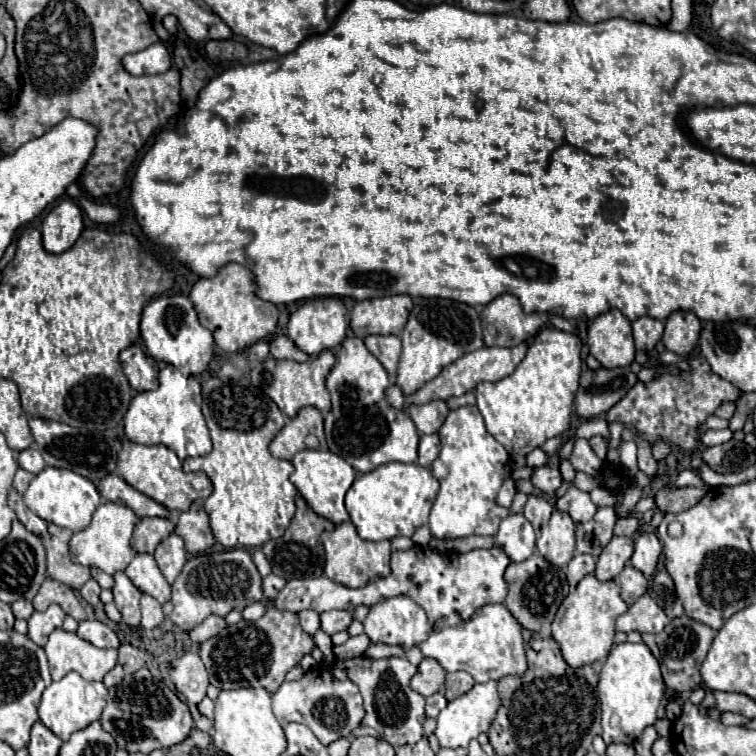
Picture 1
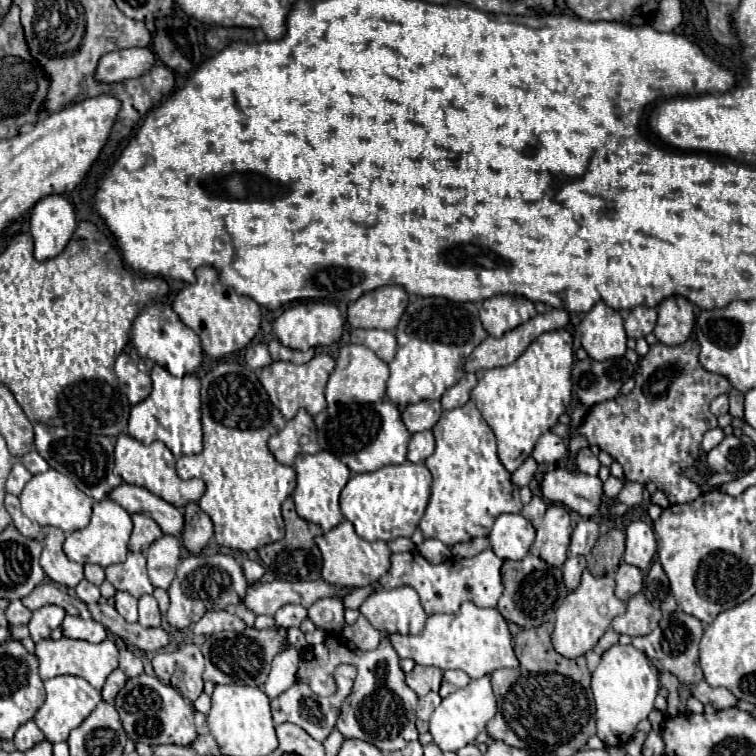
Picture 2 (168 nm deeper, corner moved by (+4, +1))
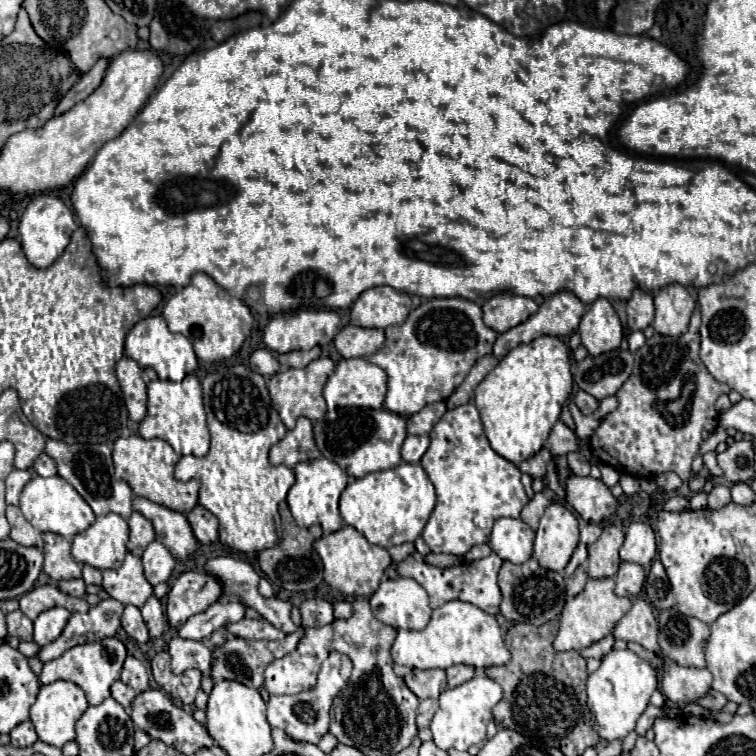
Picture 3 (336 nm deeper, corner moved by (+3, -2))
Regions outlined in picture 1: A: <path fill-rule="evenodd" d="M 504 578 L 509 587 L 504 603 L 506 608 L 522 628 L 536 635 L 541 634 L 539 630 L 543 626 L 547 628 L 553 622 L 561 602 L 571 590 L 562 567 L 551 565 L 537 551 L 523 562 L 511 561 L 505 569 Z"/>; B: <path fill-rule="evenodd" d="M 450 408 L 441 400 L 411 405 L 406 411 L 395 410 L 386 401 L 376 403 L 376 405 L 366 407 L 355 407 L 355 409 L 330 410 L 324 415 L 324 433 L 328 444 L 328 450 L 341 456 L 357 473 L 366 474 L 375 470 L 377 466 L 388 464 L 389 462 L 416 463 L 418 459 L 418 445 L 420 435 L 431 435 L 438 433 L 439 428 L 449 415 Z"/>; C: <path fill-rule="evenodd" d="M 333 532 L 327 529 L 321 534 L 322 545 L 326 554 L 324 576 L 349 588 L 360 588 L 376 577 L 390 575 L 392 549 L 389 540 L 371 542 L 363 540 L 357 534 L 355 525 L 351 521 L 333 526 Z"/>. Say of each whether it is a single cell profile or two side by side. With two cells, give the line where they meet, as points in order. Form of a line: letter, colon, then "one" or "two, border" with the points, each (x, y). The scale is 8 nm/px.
A: one
B: two, border (406, 410), (406, 414), (420, 434)
C: one

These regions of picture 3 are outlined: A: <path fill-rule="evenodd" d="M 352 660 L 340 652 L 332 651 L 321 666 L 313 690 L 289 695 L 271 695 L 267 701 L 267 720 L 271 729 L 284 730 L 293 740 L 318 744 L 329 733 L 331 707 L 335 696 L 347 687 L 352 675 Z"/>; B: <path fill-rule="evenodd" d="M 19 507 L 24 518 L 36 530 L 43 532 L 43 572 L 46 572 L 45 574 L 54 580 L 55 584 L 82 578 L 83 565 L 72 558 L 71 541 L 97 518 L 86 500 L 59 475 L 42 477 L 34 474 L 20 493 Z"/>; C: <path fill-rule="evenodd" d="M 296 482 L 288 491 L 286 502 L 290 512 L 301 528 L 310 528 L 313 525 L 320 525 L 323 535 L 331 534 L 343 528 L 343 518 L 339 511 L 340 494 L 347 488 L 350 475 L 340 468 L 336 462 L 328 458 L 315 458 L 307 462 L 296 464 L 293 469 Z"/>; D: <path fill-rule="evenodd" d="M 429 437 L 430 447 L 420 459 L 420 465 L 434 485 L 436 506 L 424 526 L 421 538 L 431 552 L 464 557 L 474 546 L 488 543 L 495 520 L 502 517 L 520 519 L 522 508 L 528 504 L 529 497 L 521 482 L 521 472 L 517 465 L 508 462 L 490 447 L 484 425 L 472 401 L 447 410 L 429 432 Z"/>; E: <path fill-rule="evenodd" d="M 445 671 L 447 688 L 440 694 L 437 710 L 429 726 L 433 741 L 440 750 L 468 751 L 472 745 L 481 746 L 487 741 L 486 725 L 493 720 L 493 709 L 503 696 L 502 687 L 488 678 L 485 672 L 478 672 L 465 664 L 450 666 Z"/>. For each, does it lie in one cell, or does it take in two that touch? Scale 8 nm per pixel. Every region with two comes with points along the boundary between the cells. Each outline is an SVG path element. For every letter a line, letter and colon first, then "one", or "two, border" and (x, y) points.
A: one
B: two, border (43, 533), (45, 531), (60, 533), (71, 540)
C: one
D: one
E: two, border (478, 672), (470, 679), (454, 687), (447, 687)

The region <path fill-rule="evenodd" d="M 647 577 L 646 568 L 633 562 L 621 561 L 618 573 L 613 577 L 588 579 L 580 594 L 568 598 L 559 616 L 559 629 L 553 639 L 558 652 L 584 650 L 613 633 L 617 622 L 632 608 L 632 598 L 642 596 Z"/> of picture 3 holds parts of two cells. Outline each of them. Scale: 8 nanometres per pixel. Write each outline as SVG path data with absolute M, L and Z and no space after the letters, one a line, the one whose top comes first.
M621 561L618 573L613 576L615 594L631 598L642 596L646 577L646 568L640 564Z
M613 577L588 579L586 587L580 594L568 598L559 616L559 629L553 639L553 647L558 652L584 650L613 633L617 622L632 608L631 597L620 597L615 594Z

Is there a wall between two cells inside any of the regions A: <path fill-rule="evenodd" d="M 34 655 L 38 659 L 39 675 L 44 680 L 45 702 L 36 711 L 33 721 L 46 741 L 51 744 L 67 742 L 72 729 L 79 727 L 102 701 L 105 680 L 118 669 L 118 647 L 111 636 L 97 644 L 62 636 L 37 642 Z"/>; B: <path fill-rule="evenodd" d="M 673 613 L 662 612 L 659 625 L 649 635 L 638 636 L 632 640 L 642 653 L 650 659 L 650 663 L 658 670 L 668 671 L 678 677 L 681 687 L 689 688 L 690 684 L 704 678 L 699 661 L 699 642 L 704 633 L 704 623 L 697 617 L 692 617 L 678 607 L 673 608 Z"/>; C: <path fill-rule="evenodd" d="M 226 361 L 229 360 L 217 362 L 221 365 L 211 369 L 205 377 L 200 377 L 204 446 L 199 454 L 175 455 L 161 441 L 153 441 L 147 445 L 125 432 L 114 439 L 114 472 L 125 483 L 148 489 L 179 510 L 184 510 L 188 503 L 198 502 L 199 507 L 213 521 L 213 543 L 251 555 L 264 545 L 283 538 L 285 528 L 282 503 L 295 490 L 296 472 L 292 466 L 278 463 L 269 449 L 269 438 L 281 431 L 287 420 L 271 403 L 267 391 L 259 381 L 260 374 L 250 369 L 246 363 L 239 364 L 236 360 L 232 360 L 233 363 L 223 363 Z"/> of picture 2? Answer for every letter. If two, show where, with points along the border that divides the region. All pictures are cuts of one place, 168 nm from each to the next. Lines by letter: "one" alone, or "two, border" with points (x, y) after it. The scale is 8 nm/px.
A: two, border (44, 680), (52, 676), (72, 674), (80, 676), (100, 692)
B: one
C: two, border (177, 455), (176, 472), (184, 479), (197, 477), (204, 483), (205, 488), (198, 502)

